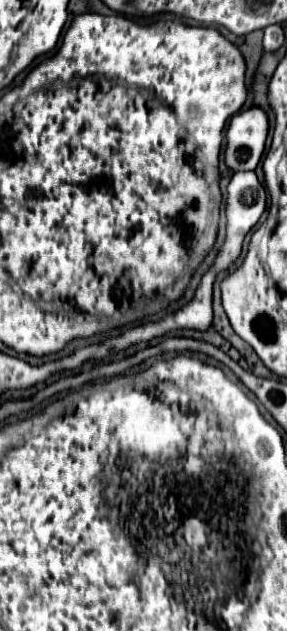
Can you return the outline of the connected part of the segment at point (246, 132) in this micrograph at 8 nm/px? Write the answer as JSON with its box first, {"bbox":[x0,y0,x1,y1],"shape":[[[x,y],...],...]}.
{"bbox":[225,106,269,172],"shape":[[[253,106],[231,118],[227,130],[225,162],[233,172],[255,170],[265,150],[269,134],[269,118],[263,108]]]}

